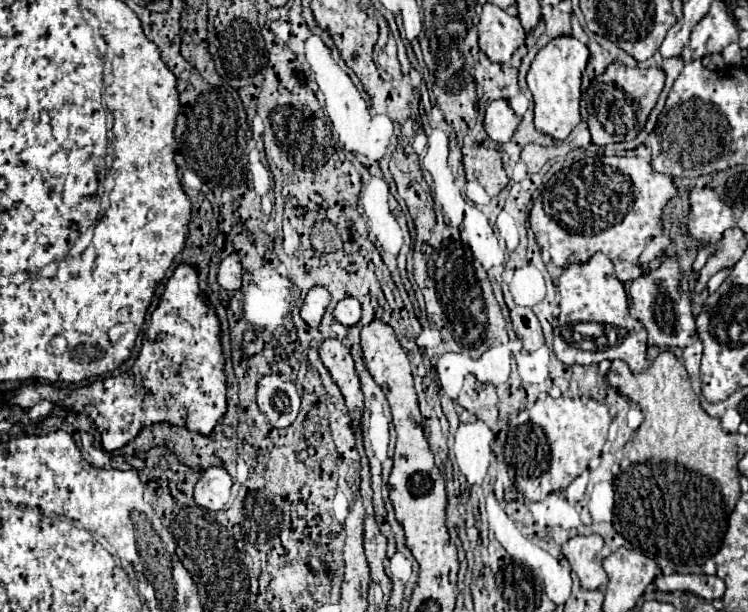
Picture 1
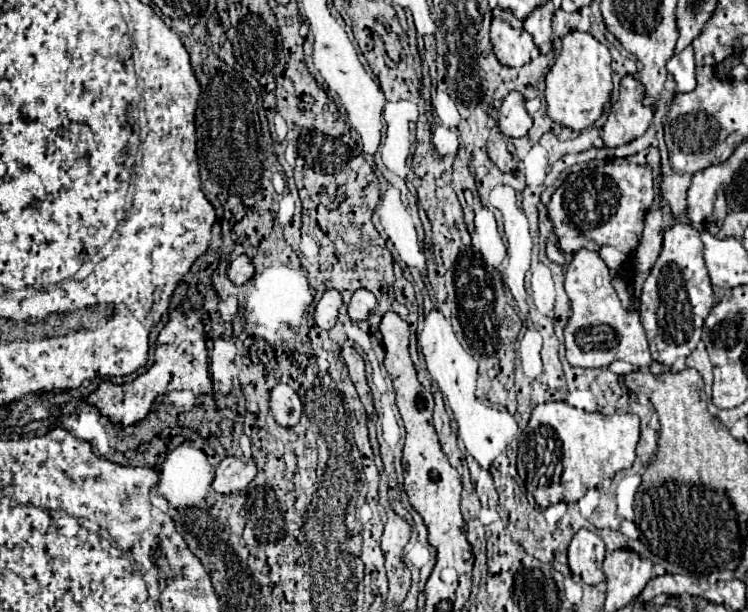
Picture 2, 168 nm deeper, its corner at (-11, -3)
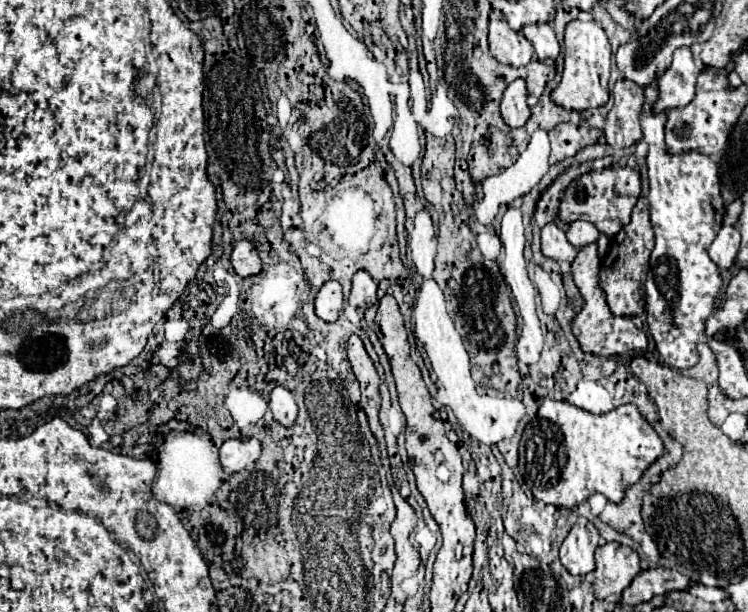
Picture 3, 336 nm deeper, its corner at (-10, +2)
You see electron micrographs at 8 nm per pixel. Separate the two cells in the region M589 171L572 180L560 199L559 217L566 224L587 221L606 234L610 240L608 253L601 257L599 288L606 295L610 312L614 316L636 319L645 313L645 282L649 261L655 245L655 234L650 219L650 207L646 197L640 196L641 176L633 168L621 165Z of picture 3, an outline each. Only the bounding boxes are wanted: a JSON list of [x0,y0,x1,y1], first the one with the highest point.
[[559,165,641,238],[599,196,655,319]]

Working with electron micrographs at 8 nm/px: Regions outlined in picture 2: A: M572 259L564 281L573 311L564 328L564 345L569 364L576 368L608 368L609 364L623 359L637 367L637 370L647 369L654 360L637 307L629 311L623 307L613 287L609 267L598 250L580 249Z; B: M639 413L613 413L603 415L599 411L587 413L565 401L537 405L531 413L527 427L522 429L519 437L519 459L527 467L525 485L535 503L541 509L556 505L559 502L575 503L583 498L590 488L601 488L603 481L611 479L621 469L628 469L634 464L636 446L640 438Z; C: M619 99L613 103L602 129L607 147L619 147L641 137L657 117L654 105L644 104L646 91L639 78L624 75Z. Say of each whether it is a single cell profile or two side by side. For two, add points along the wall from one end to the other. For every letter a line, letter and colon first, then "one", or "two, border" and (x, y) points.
A: one
B: one
C: one

